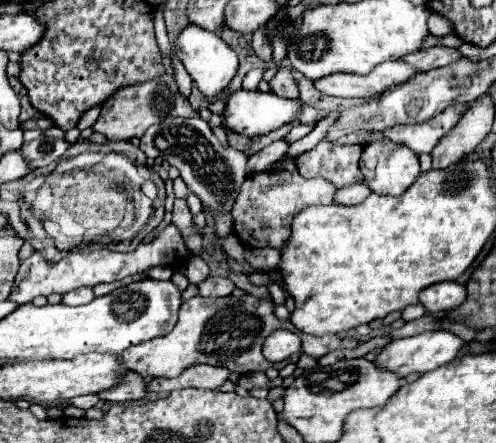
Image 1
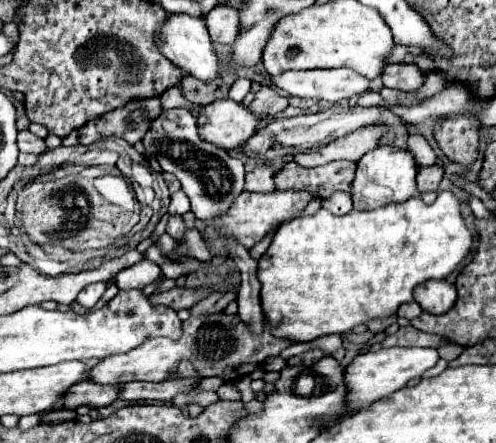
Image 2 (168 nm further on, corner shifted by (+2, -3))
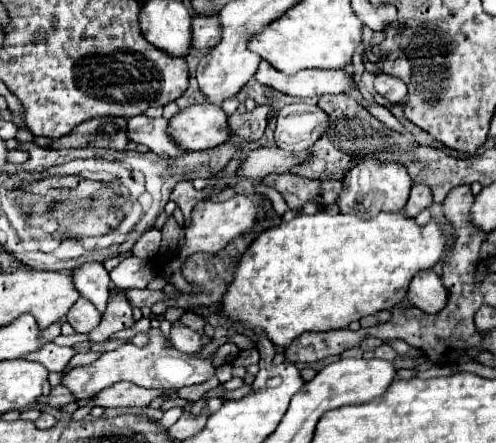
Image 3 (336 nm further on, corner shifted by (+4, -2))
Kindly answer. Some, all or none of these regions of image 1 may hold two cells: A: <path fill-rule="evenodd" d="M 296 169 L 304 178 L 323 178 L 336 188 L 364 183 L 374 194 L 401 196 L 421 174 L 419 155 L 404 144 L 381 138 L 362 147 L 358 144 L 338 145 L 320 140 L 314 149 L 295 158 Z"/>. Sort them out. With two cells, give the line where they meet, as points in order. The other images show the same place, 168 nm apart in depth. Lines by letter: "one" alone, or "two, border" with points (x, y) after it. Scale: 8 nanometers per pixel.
A: two, border (363, 147), (358, 158), (358, 167), (363, 182)

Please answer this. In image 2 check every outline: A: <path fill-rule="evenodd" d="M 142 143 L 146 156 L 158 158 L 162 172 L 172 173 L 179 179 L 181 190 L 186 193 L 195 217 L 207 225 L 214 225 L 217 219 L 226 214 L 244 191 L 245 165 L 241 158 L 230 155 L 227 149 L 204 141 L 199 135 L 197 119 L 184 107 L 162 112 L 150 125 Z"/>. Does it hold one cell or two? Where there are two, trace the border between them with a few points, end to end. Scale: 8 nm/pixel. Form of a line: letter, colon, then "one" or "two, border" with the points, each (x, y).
A: one

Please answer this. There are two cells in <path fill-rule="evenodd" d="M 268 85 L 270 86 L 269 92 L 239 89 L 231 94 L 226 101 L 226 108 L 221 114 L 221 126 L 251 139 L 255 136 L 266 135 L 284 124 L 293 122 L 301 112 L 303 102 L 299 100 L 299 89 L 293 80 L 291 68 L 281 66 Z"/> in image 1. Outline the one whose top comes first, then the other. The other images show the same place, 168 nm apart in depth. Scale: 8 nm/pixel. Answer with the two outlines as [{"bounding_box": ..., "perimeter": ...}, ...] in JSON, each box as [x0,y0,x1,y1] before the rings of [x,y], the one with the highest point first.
[{"bounding_box":[268,65,299,99],"perimeter":[[[283,65],[274,74],[273,78],[268,82],[270,91],[276,96],[285,99],[299,99],[299,89],[296,82],[293,80],[291,68]]]},{"bounding_box":[221,89,303,138],"perimeter":[[[239,89],[229,96],[226,108],[221,114],[223,128],[229,128],[232,132],[246,138],[254,138],[266,135],[273,130],[293,122],[301,112],[303,102],[299,99],[285,99],[276,94],[259,90]]]}]

